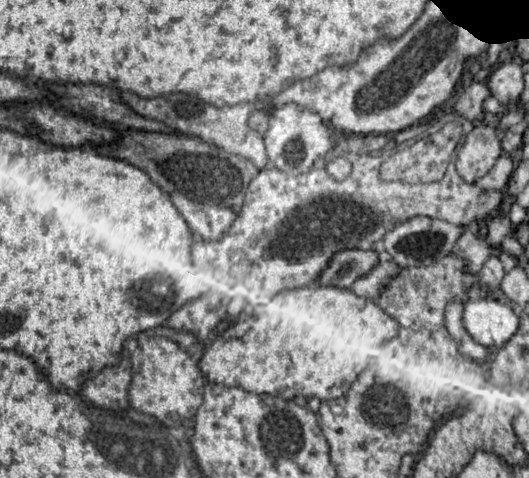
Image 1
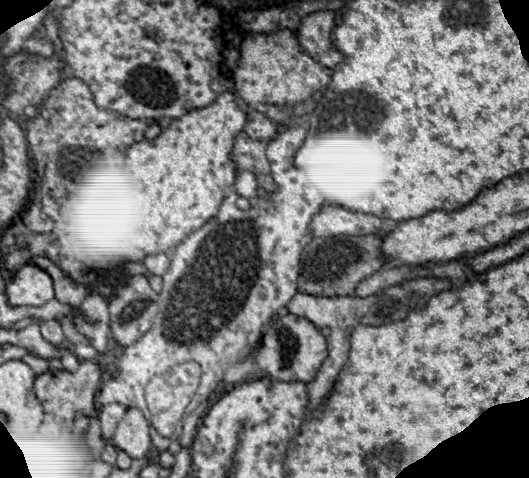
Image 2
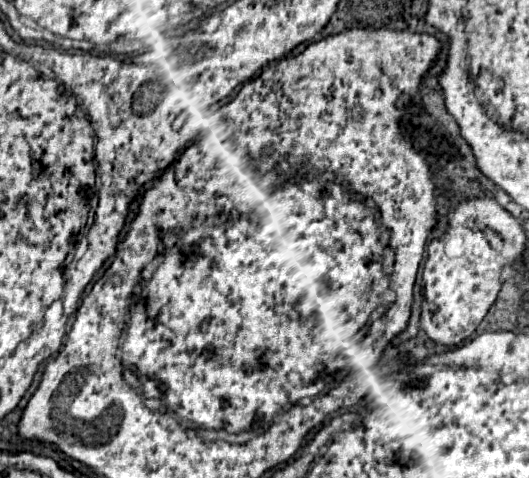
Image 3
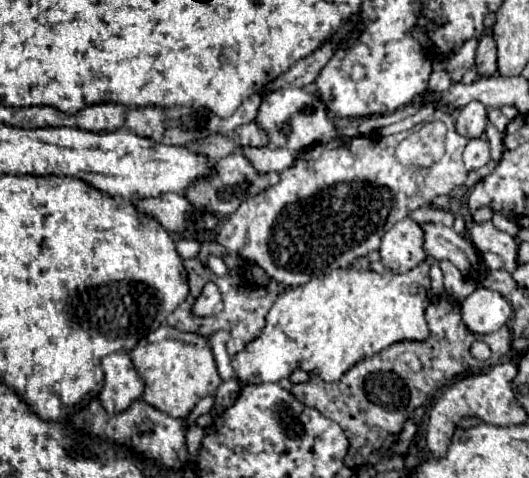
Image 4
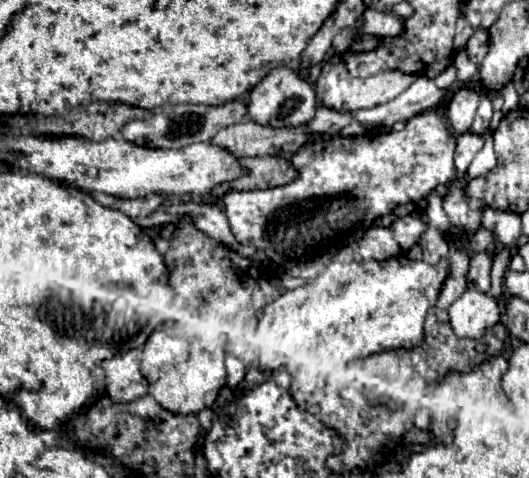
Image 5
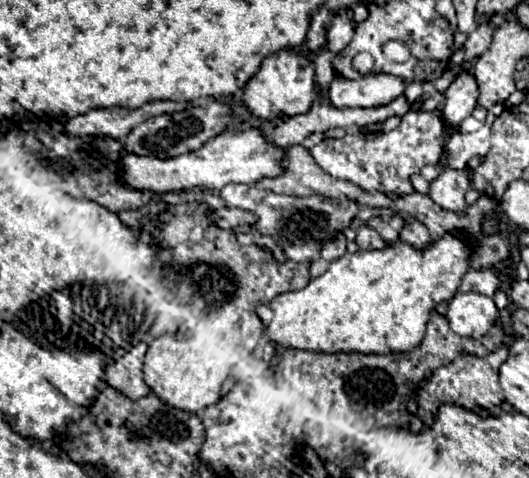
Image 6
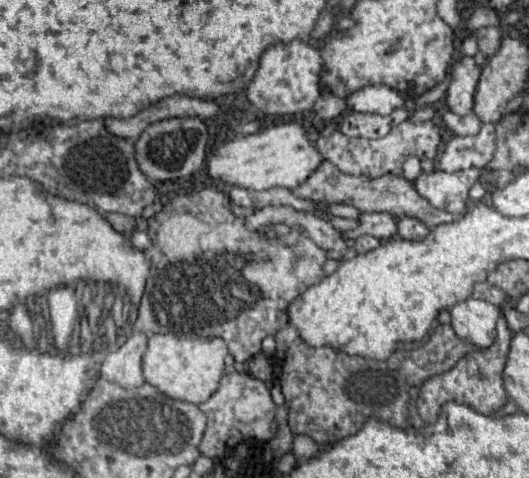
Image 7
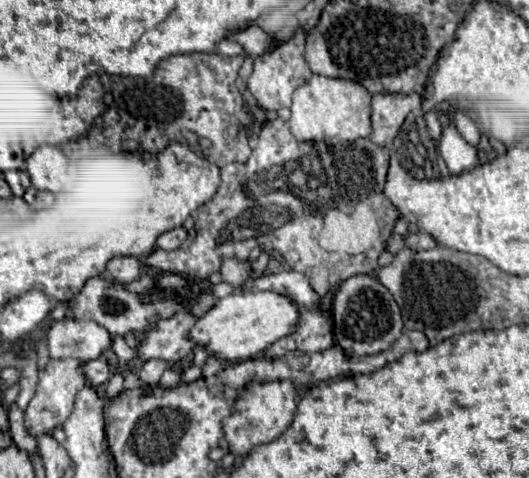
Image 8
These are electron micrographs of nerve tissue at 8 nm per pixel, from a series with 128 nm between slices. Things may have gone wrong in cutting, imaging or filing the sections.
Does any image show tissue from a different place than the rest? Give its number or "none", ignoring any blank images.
3

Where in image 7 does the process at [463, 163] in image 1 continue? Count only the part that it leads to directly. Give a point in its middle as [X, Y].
[464, 76]

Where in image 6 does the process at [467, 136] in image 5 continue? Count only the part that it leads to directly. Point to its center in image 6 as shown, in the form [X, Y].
[460, 147]

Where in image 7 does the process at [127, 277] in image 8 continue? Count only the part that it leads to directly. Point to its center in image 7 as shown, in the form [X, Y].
[411, 229]

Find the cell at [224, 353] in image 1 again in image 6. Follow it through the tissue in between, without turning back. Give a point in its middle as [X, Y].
[377, 301]

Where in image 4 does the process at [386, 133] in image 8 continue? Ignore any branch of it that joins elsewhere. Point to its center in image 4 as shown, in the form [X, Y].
[123, 385]

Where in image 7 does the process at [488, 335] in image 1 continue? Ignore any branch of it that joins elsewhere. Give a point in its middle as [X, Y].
[474, 321]

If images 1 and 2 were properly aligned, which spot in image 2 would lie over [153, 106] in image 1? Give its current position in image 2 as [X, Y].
[425, 289]

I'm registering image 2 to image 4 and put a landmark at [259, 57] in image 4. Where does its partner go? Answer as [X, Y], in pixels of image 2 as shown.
[356, 397]

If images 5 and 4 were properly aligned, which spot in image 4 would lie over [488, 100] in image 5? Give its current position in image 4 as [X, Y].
[494, 101]

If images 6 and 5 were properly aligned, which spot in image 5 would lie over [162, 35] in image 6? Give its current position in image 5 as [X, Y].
[162, 38]

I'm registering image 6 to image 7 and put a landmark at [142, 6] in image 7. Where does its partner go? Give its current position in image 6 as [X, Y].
[136, 2]

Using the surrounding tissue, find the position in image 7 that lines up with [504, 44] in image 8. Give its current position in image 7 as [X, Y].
[10, 414]

